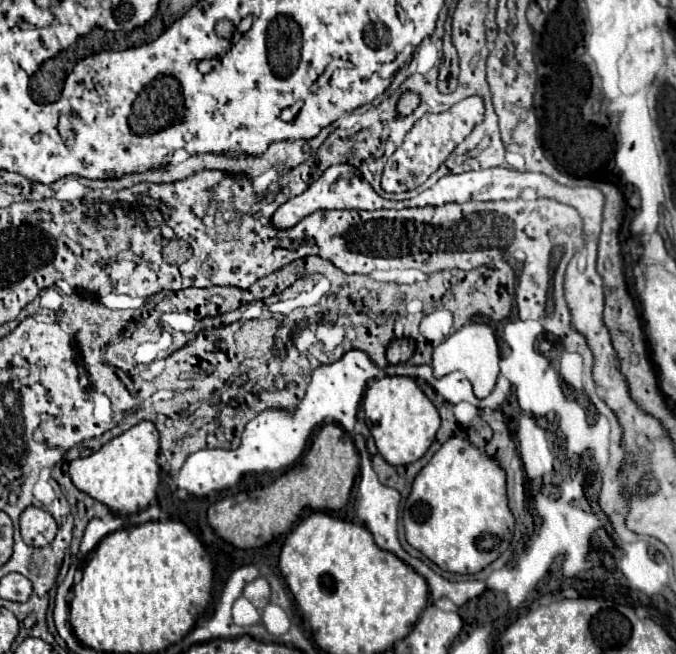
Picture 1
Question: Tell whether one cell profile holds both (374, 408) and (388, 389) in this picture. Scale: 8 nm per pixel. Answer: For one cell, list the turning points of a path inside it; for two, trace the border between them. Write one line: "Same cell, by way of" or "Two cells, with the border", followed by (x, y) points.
Same cell, by way of (377, 396)

